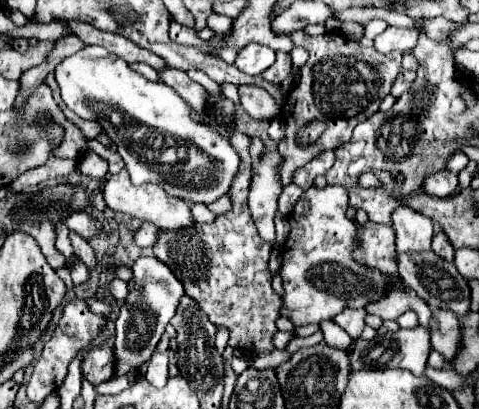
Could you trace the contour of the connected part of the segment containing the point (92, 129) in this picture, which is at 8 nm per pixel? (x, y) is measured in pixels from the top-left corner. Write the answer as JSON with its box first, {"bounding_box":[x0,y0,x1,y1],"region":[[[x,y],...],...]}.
{"bounding_box":[49,77,103,139],"region":[[[49,77],[49,87],[53,89],[53,97],[55,97],[57,105],[61,107],[63,115],[65,115],[73,125],[77,125],[77,127],[81,129],[81,133],[83,133],[87,139],[95,139],[95,137],[99,137],[99,135],[103,133],[103,127],[101,127],[97,121],[85,121],[85,119],[77,117],[71,109],[67,109],[67,105],[61,101],[61,95],[59,95],[59,89],[57,89],[57,83],[55,83],[55,79],[51,79],[51,77]]]}

